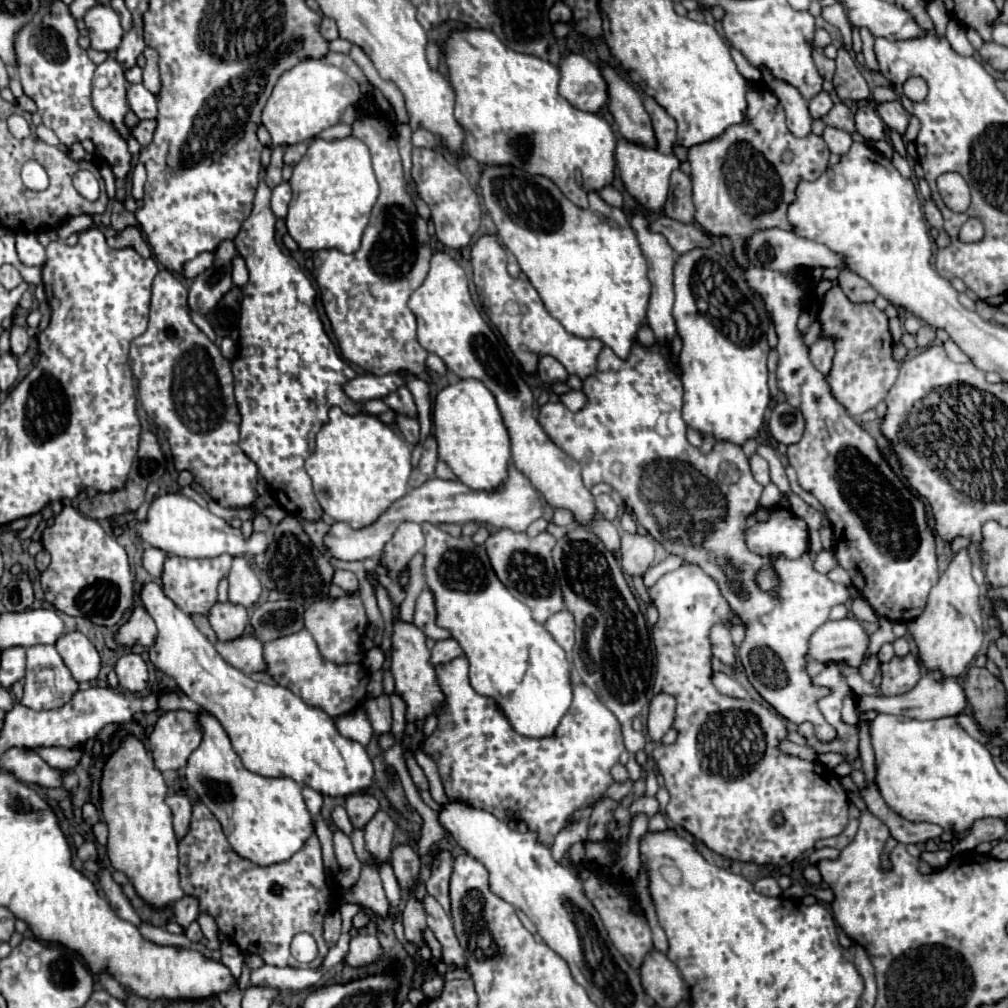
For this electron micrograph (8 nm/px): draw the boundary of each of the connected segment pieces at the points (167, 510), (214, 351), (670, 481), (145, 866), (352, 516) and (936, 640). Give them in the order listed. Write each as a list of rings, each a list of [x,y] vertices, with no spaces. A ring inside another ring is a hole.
[[[166,493],[156,497],[148,505],[148,515],[144,521],[136,521],[136,531],[140,543],[148,543],[156,549],[162,549],[168,555],[180,557],[218,557],[222,553],[236,555],[260,555],[266,551],[270,539],[266,533],[252,533],[250,539],[244,539],[240,529],[234,529],[224,519],[212,515],[208,509],[200,507],[196,501],[180,495],[180,493]]]
[[[162,269],[154,277],[148,329],[132,341],[128,355],[138,379],[138,399],[156,427],[164,431],[174,467],[190,471],[218,505],[248,509],[256,501],[258,469],[238,447],[240,413],[234,401],[230,361],[192,323],[186,295],[188,289],[170,271]]]
[[[634,341],[634,349],[630,351],[628,359],[616,357],[610,347],[604,347],[598,355],[598,369],[594,375],[588,377],[588,403],[578,413],[572,413],[562,403],[546,403],[540,407],[538,423],[546,431],[546,435],[574,461],[582,467],[584,485],[592,489],[596,483],[612,485],[624,499],[628,507],[632,507],[634,517],[638,523],[672,555],[684,559],[684,563],[694,563],[704,569],[706,575],[718,581],[720,593],[726,597],[730,609],[742,619],[746,637],[738,647],[738,657],[746,671],[748,681],[752,687],[768,701],[782,717],[800,725],[804,721],[812,721],[816,735],[820,741],[832,741],[836,731],[826,723],[820,715],[818,701],[830,693],[830,689],[822,689],[812,683],[812,677],[806,673],[806,655],[808,655],[808,639],[812,633],[828,621],[828,613],[838,603],[848,603],[850,595],[848,589],[840,583],[830,581],[826,575],[818,573],[812,565],[808,551],[806,557],[786,559],[786,557],[762,557],[752,553],[746,545],[746,521],[756,509],[760,507],[762,485],[750,473],[748,457],[744,455],[740,445],[718,441],[710,453],[700,453],[698,447],[690,445],[686,439],[688,425],[684,423],[682,411],[682,383],[668,367],[666,357],[662,355],[658,343],[644,347]],[[722,461],[730,461],[738,467],[740,479],[738,483],[726,485],[718,481],[718,469]],[[762,565],[774,565],[774,573],[778,573],[778,589],[762,591],[756,583],[756,573]]]
[[[126,735],[120,747],[104,759],[100,779],[100,809],[108,825],[108,859],[116,871],[126,873],[136,893],[152,907],[172,905],[182,899],[178,879],[178,849],[172,829],[172,811],[164,803],[168,787],[162,773],[154,767],[144,743]]]
[[[332,407],[328,413],[328,423],[318,433],[318,447],[306,459],[306,473],[312,479],[314,493],[324,513],[334,521],[344,521],[354,529],[366,527],[374,523],[394,501],[406,495],[408,477],[412,471],[410,463],[410,447],[408,443],[388,425],[384,425],[378,415],[356,413],[348,415],[340,407]]]
[[[962,549],[954,555],[948,569],[940,575],[938,583],[930,589],[924,613],[908,623],[908,631],[912,633],[920,659],[928,669],[940,669],[944,677],[958,677],[966,671],[966,665],[982,647],[982,623],[980,587],[972,577],[972,561],[968,557],[968,551]]]

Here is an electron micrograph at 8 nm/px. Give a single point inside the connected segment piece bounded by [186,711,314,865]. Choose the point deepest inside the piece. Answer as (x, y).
(265, 819)

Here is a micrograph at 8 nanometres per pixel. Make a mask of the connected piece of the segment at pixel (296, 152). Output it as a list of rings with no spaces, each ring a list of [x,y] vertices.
[[[296,143],[296,145],[288,147],[288,151],[286,151],[286,155],[284,155],[284,163],[296,165],[296,163],[302,159],[302,155],[306,153],[306,149],[308,149],[308,143]]]

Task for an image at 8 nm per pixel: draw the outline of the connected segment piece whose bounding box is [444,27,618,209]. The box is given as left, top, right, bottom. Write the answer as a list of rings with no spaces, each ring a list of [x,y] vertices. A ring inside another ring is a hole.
[[[470,27],[450,31],[450,35],[444,39],[444,61],[448,69],[448,81],[450,85],[454,85],[456,95],[454,117],[466,131],[468,155],[474,157],[480,165],[512,163],[526,173],[544,175],[552,179],[574,205],[582,209],[588,207],[588,191],[600,191],[602,187],[612,183],[614,149],[618,139],[612,127],[602,117],[594,113],[582,113],[558,95],[558,67],[540,57],[512,51],[488,29]],[[576,171],[582,173],[584,187],[576,183]]]

